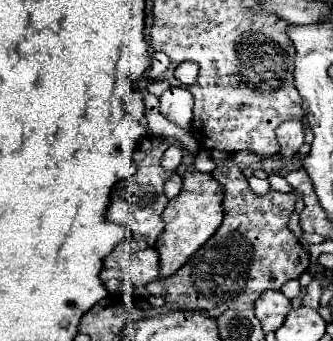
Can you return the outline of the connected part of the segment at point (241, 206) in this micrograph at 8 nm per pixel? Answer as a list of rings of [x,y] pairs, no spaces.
[[[219,166],[213,170],[213,176],[225,186],[225,220],[221,228],[181,270],[167,278],[157,278],[145,288],[169,302],[185,296],[187,310],[201,310],[217,318],[225,310],[251,310],[265,290],[279,290],[285,282],[299,278],[309,268],[309,254],[287,228],[287,220],[301,194],[281,194],[275,190],[263,196],[253,194],[239,166]]]

